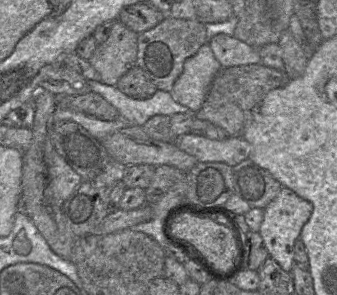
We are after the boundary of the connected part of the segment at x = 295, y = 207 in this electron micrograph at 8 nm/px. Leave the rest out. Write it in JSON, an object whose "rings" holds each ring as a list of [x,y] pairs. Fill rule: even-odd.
{"rings":[[[282,187],[279,194],[263,210],[264,217],[258,232],[269,257],[275,260],[284,271],[290,272],[295,265],[295,242],[300,236],[302,227],[310,218],[313,206],[291,189]]]}

